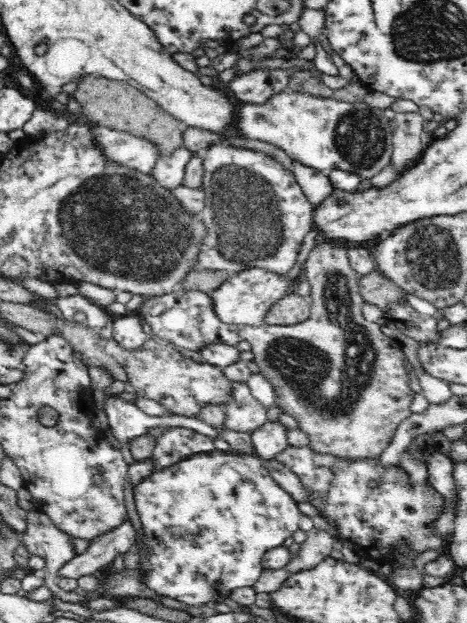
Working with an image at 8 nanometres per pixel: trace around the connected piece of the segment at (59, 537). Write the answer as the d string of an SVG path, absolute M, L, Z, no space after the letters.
M28 511L26 520L28 530L20 535L21 543L30 555L38 555L45 560L43 575L46 587L61 600L88 604L88 601L79 601L75 593L62 591L57 584L57 571L78 555L73 536L56 527L52 518L42 511Z

